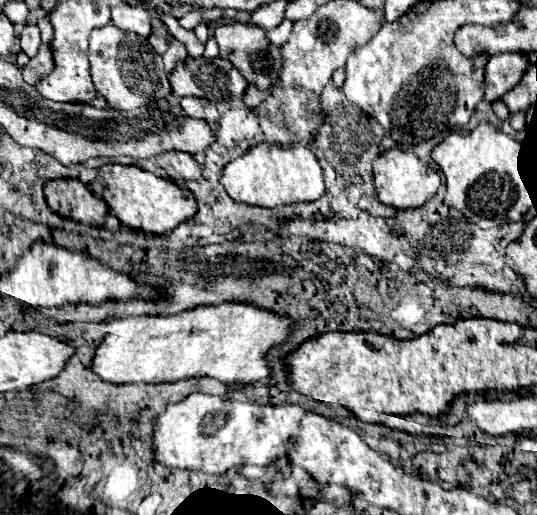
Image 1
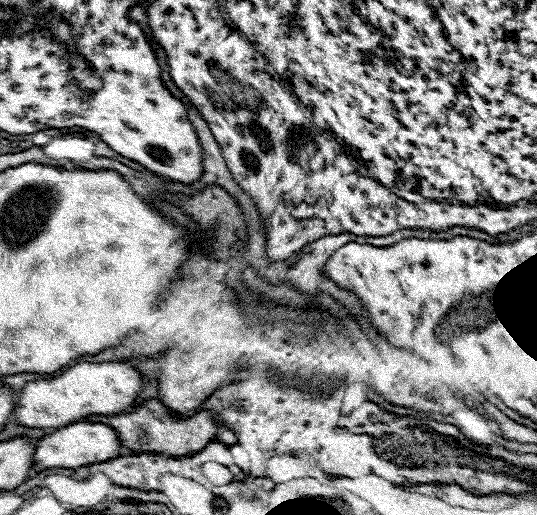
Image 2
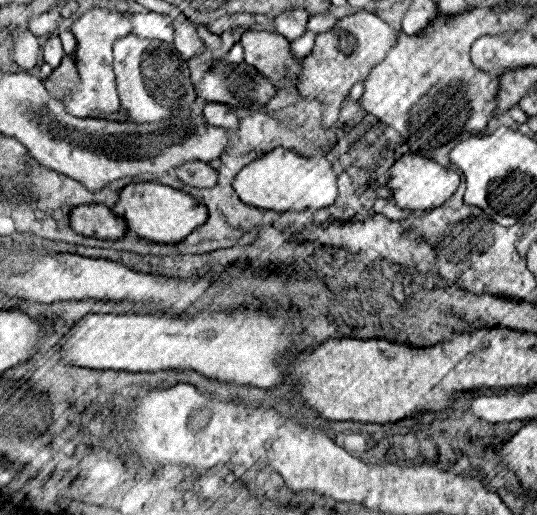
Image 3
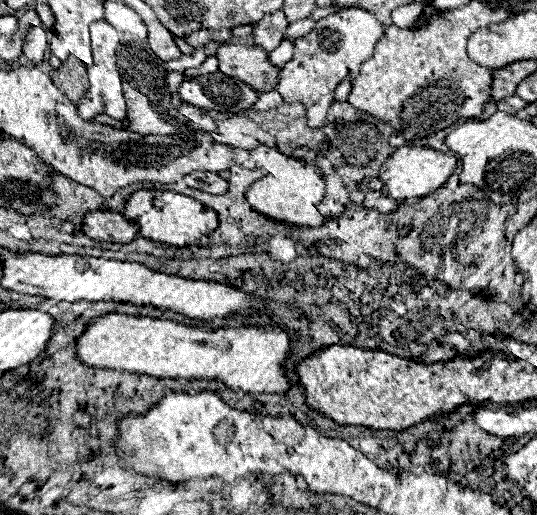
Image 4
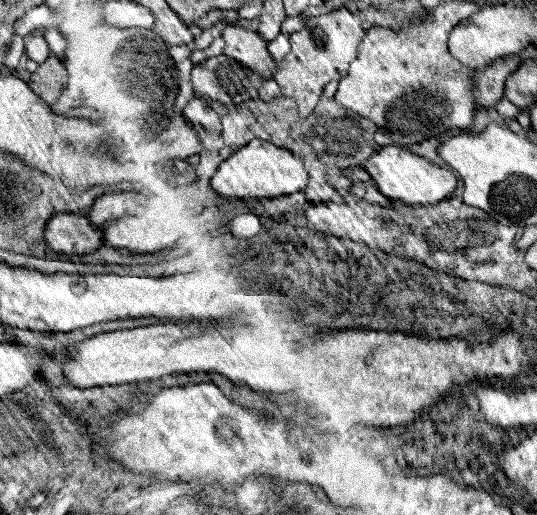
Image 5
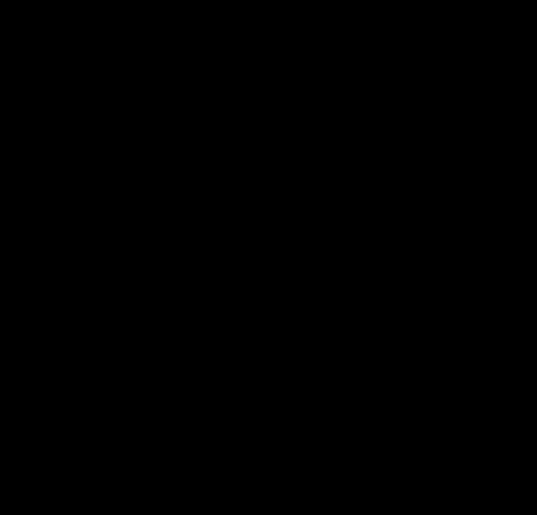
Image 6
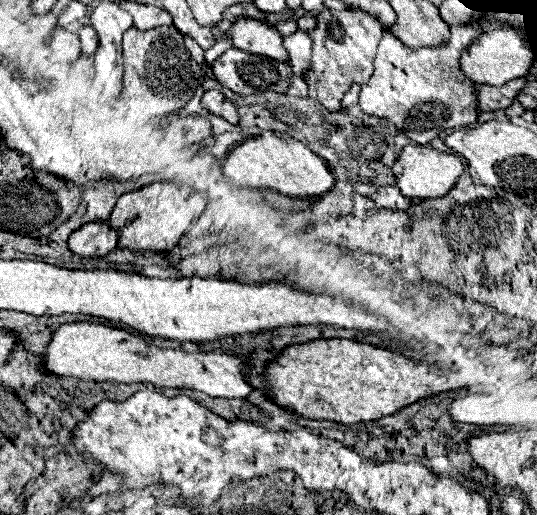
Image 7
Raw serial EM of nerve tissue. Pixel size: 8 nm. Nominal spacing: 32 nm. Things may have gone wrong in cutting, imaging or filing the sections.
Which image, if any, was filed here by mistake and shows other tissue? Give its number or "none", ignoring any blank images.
2

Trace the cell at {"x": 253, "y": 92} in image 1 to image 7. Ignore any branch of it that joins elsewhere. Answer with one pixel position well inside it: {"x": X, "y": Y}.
{"x": 299, "y": 89}

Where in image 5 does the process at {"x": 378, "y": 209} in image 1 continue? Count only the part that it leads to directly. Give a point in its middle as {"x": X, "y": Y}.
{"x": 366, "y": 192}

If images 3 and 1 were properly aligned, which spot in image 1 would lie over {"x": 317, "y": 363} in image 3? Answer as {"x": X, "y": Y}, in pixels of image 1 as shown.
{"x": 303, "y": 355}

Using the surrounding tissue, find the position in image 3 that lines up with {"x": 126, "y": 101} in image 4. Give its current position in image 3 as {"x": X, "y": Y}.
{"x": 120, "y": 90}

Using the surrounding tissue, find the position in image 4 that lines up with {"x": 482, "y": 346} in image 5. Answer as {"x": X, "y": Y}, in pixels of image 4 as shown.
{"x": 467, "y": 375}

